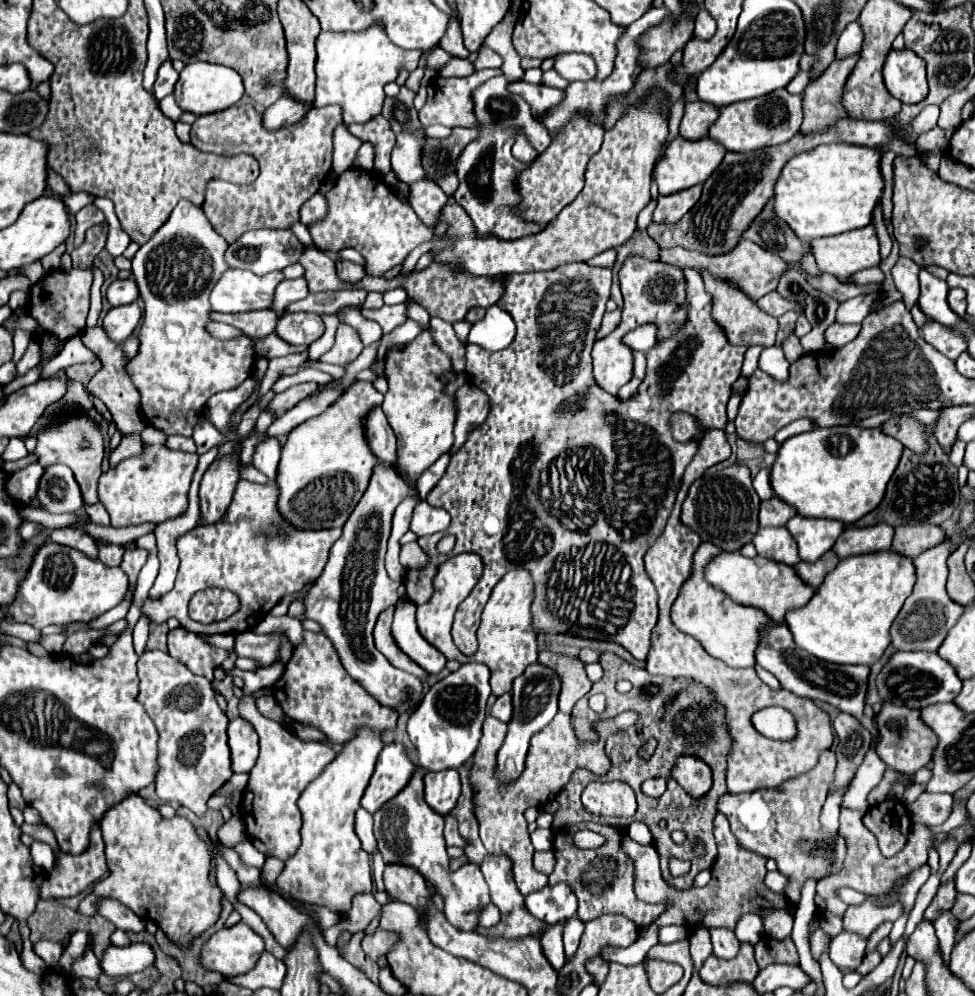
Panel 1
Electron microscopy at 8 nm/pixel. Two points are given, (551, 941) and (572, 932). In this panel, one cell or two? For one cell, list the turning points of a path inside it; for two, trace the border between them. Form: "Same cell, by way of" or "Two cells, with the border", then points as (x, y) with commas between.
Two cells, with the border (564, 921), (564, 932), (562, 932), (562, 936), (564, 941), (565, 954), (567, 958)

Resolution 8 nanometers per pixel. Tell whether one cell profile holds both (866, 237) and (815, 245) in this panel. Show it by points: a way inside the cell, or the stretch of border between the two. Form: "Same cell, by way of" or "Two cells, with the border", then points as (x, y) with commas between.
Same cell, by way of (842, 249)

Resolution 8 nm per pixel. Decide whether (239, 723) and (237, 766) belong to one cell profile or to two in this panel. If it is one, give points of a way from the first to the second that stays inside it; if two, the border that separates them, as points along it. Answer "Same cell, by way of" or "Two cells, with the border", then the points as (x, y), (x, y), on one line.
Same cell, by way of (235, 736), (248, 753)

